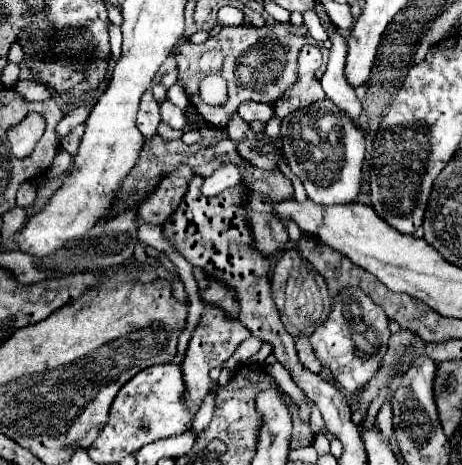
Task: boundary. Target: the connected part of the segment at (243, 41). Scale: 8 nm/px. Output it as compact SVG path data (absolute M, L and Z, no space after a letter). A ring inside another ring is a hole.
M272 18L266 20L266 26L262 28L252 28L252 26L238 26L238 28L222 28L218 32L218 36L210 36L204 44L192 44L190 40L184 40L178 48L176 48L176 70L178 70L178 86L184 88L190 104L202 114L202 118L212 124L214 128L226 128L228 122L232 120L232 116L236 114L236 108L240 102L244 100L252 100L252 102L264 102L264 104L270 104L270 102L276 102L284 90L288 86L292 86L296 80L298 80L298 68L296 68L296 62L298 62L298 54L300 54L300 48L308 42L308 44L318 44L314 38L310 36L300 36L300 32L296 32L298 36L290 36L288 32L288 24L278 24L274 22ZM208 74L220 74L222 78L226 78L228 82L228 102L224 104L224 108L210 108L206 106L204 102L200 102L198 98L198 84L202 78L206 78Z

